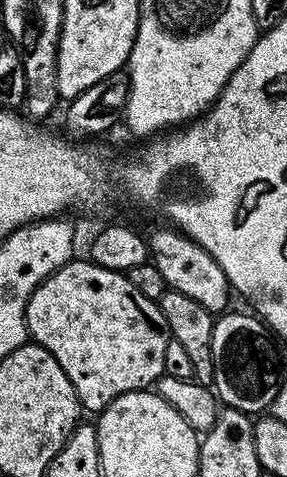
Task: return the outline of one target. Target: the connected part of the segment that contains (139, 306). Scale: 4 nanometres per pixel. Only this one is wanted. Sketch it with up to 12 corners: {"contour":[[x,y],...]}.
{"contour":[[67,262],[24,321],[99,412],[165,375],[160,303]]}

